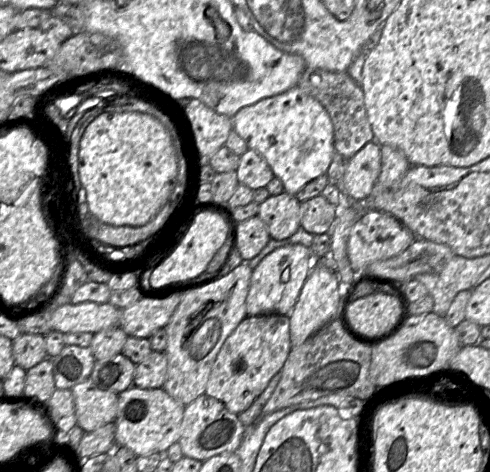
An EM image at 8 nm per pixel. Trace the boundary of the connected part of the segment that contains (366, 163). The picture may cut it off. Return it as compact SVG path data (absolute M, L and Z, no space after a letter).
M367 143L348 162L344 174L344 192L353 201L366 200L381 172L381 145Z

